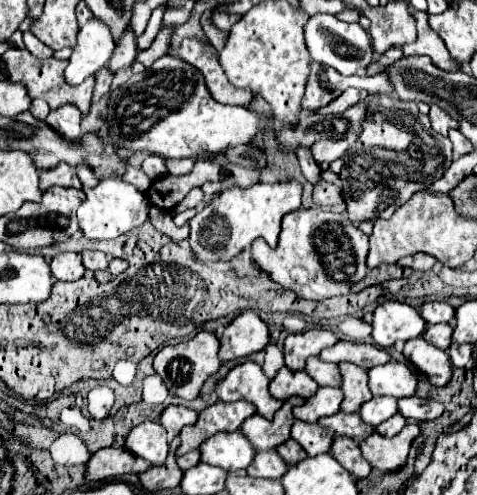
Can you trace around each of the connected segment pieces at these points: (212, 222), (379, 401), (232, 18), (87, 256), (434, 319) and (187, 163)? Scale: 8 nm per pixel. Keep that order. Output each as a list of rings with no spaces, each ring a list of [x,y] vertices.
[[[294,179],[284,183],[256,183],[246,189],[238,185],[224,189],[190,221],[190,245],[202,261],[230,261],[258,237],[264,237],[274,247],[280,235],[280,221],[286,213],[300,207],[300,195],[302,185]]]
[[[376,395],[368,403],[364,403],[358,411],[360,419],[372,427],[378,427],[382,421],[390,419],[394,413],[398,413],[396,399],[388,395]]]
[[[216,12],[213,13],[211,19],[216,27],[224,31],[229,31],[232,25],[238,22],[241,19],[241,17],[242,17],[241,15],[228,14],[225,12]]]
[[[82,251],[82,263],[86,269],[98,271],[98,269],[106,269],[110,261],[102,251]]]
[[[430,301],[420,307],[420,315],[428,325],[436,323],[452,323],[454,321],[454,307],[450,307],[446,301]]]
[[[193,158],[167,160],[168,173],[176,176],[188,174],[193,169]]]

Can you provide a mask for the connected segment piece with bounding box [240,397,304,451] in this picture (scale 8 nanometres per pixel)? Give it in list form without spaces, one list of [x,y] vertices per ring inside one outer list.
[[[290,397],[288,401],[282,403],[282,409],[276,411],[272,421],[268,421],[268,419],[254,413],[252,417],[248,417],[242,423],[240,433],[244,433],[244,437],[248,437],[248,441],[252,443],[252,447],[256,451],[274,449],[290,437],[290,427],[294,423],[292,407],[302,405],[302,403],[304,403],[302,397]]]

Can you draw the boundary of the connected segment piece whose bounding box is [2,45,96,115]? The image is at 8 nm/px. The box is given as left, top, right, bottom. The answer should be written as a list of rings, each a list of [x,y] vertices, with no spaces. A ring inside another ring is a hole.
[[[10,45],[8,51],[2,55],[2,65],[8,73],[8,79],[22,83],[28,89],[28,95],[32,99],[36,99],[36,97],[44,99],[50,105],[50,109],[56,109],[56,107],[66,105],[66,103],[74,103],[82,111],[82,115],[86,115],[86,111],[90,107],[90,99],[92,99],[96,79],[86,77],[80,85],[68,85],[68,81],[64,81],[64,69],[68,65],[68,59],[56,59],[56,57],[36,59],[28,49],[18,49],[18,47]]]

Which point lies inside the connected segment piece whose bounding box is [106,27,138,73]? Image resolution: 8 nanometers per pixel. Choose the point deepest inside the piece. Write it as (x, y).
(126, 52)

